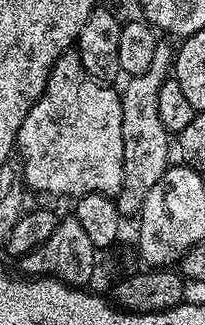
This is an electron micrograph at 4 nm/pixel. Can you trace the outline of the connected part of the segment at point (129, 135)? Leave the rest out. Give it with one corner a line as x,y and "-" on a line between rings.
159,43
147,71
143,75
128,78
124,82
125,87
120,90
120,107
123,112
124,175
121,192
116,194
115,200
122,215
140,214
141,204
147,191
151,191
151,187
159,183
159,179
171,164
171,158
169,158
171,137
163,127
163,123
160,122
159,90
162,83
170,76
174,56
171,45
169,47
165,43

